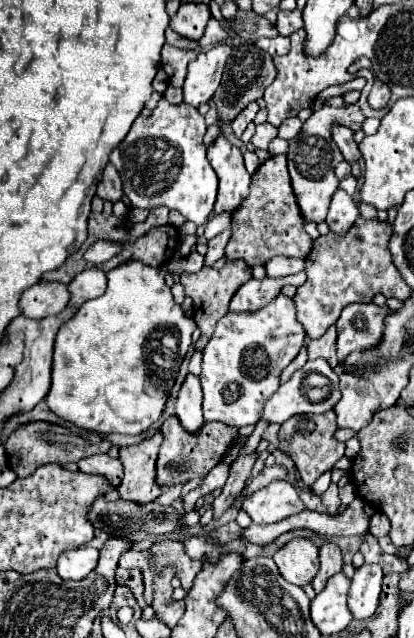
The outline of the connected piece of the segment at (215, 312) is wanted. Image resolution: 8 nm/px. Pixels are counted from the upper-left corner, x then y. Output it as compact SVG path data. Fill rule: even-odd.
M228 260L218 272L214 268L202 268L196 274L182 274L180 282L186 290L186 296L190 296L194 300L194 320L198 324L198 328L202 330L202 340L194 344L196 350L204 350L204 346L208 344L208 340L212 338L214 326L216 322L228 314L228 304L230 298L234 296L234 292L252 278L252 268L244 262L244 260Z

